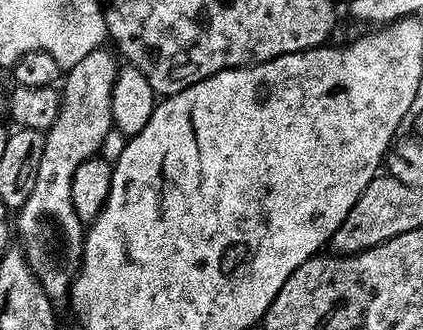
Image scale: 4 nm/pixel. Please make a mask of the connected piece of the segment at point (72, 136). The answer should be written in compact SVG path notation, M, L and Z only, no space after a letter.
M103 47L92 51L92 55L84 55L84 59L80 59L80 63L76 63L71 69L65 70L64 80L60 85L62 95L62 106L60 107L60 115L56 115L56 123L52 123L52 127L46 130L44 134L44 155L40 155L40 168L36 170L36 184L32 187L32 195L28 195L28 203L24 203L24 207L20 207L16 211L16 237L20 242L20 248L26 254L26 262L30 264L31 271L36 275L36 279L40 283L40 287L52 299L65 298L69 294L70 286L74 284L74 278L77 277L79 268L82 264L82 238L84 236L84 223L76 215L76 207L72 207L72 175L76 175L76 167L80 167L80 163L84 163L84 159L95 156L99 152L101 144L104 143L104 137L108 135L114 124L112 119L112 87L114 80L120 68L120 61L113 52L108 51L109 48Z

